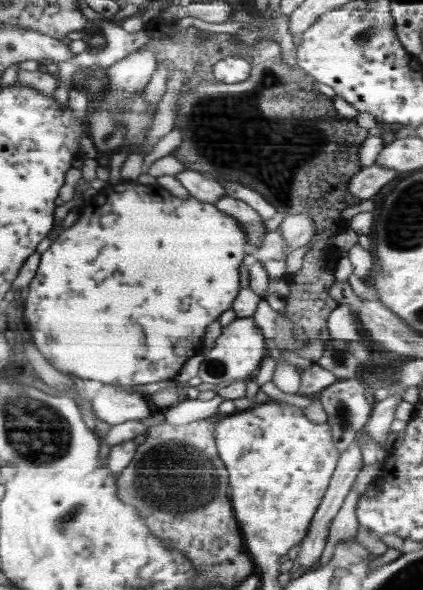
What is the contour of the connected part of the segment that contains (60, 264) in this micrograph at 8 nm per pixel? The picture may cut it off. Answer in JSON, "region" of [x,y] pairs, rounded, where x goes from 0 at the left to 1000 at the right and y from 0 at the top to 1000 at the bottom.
{"region":[[[298,307],[298,315],[288,310],[265,312],[236,329],[232,339],[246,339],[246,346],[199,349],[184,376],[165,383],[161,390],[151,390],[123,410],[123,431],[109,424],[95,434],[95,454],[87,456],[80,475],[66,485],[61,522],[57,522],[57,539],[66,553],[76,556],[69,561],[76,563],[78,583],[132,627],[180,634],[184,641],[213,641],[213,644],[236,644],[236,647],[284,651],[284,654],[355,651],[355,647],[411,641],[421,627],[435,620],[435,614],[449,612],[454,603],[473,597],[473,573],[487,563],[487,553],[506,546],[530,525],[548,522],[548,512],[567,492],[567,447],[577,434],[584,434],[584,427],[577,427],[577,414],[586,414],[582,400],[572,386],[563,383],[563,376],[548,366],[513,354],[508,344],[478,342],[454,332],[447,337],[411,334],[374,310],[336,314],[326,307]]]}

